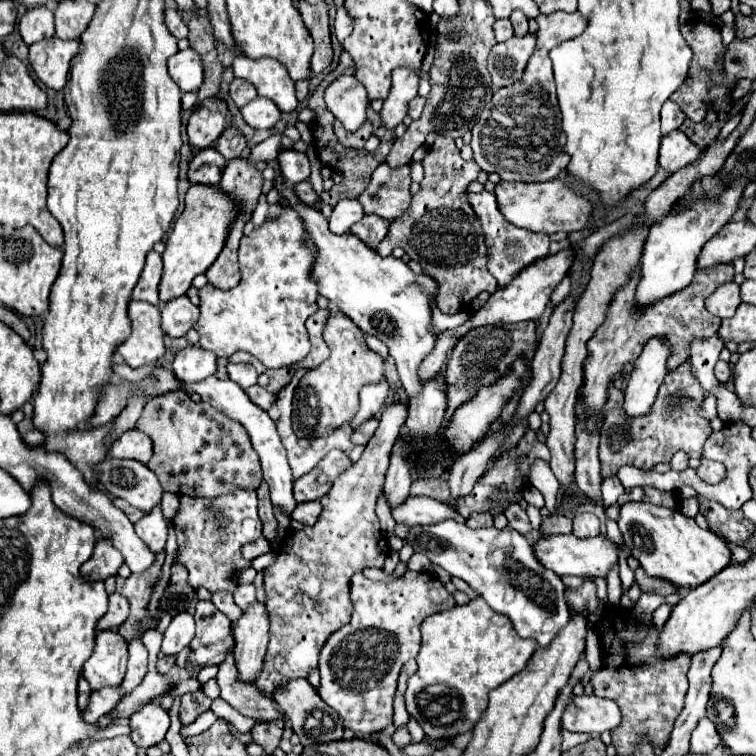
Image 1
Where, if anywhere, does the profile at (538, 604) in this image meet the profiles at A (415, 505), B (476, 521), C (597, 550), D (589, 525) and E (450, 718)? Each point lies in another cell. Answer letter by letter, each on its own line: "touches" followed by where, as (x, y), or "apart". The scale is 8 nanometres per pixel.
A: touches (438, 522)
B: touches (478, 527)
C: touches (543, 564)
D: apart
E: touches (510, 620)

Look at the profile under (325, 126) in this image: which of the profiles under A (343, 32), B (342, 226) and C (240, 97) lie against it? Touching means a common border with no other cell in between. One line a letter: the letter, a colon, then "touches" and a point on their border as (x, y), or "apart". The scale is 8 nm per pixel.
A: apart
B: touches (344, 198)
C: apart

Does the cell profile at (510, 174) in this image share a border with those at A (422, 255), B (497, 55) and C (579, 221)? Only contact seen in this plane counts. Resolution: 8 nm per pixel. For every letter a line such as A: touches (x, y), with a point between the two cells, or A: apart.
A: touches (477, 163)
B: touches (525, 66)
C: touches (528, 181)

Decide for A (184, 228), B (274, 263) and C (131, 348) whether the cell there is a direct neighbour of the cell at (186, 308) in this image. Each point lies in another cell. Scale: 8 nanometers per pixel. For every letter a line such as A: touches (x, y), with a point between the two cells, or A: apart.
A: touches (173, 298)
B: touches (197, 318)
C: touches (160, 321)

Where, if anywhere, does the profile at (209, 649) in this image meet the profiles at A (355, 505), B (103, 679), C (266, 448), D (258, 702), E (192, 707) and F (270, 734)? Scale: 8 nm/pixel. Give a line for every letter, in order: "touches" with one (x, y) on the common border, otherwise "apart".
A: apart
B: apart
C: apart
D: touches (225, 656)
E: apart
F: apart

